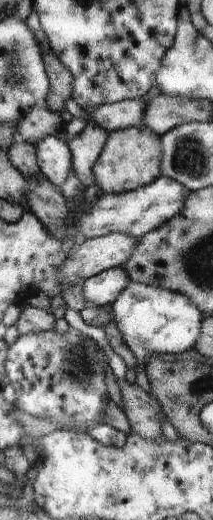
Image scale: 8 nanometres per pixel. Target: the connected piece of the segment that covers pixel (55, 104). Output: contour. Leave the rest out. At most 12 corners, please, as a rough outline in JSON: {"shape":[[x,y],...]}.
{"shape":[[47,39],[39,42],[51,86],[44,106],[67,112],[73,74],[55,56]]}

